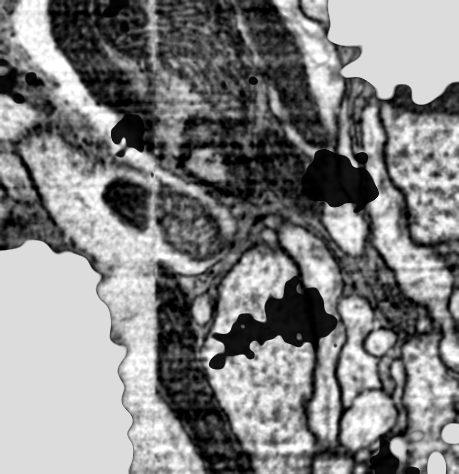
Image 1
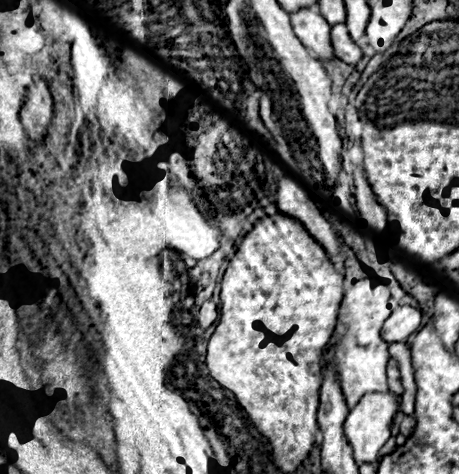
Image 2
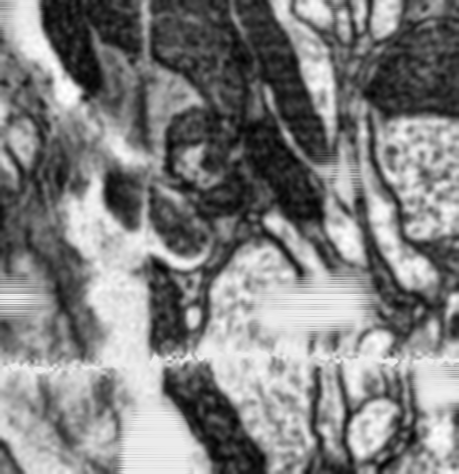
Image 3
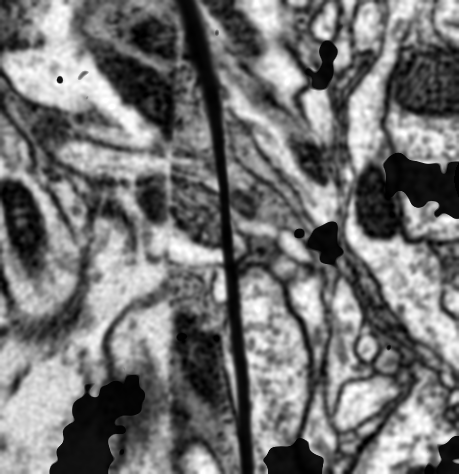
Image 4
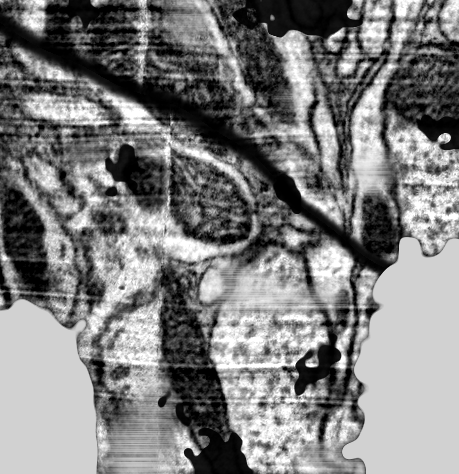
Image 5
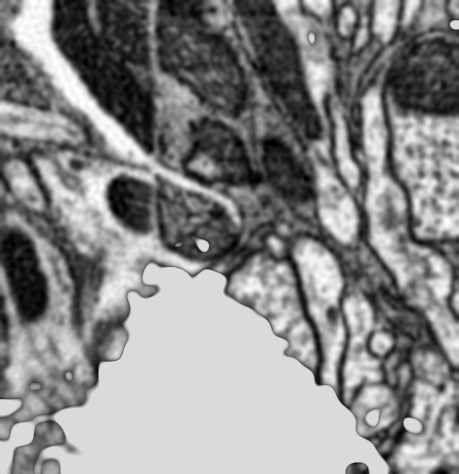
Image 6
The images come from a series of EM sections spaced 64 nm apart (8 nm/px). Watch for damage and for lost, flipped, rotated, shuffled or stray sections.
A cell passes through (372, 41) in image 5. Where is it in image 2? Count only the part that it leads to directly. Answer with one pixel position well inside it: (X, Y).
(390, 16)

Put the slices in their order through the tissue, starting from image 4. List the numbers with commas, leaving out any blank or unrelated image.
4, 5, 6, 1, 3, 2

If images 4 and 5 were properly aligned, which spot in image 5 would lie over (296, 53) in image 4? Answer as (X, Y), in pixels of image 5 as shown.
(302, 66)

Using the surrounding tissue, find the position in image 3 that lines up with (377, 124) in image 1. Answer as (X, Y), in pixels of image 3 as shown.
(370, 123)

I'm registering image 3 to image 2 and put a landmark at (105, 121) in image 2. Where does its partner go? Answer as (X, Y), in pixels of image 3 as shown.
(85, 135)

